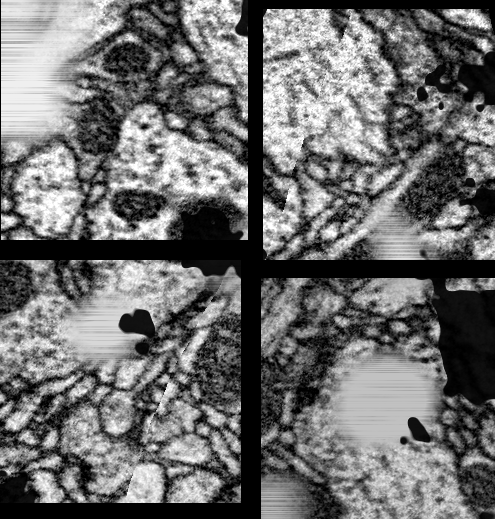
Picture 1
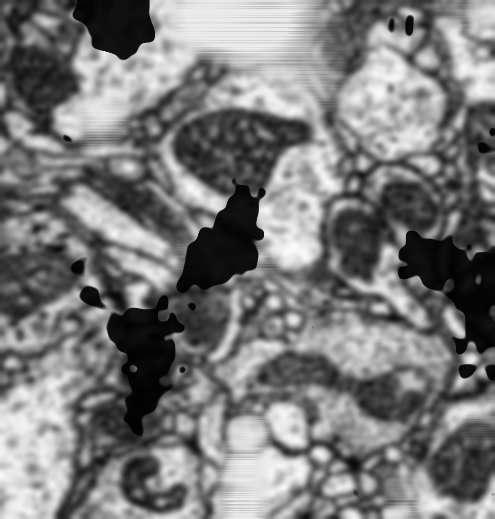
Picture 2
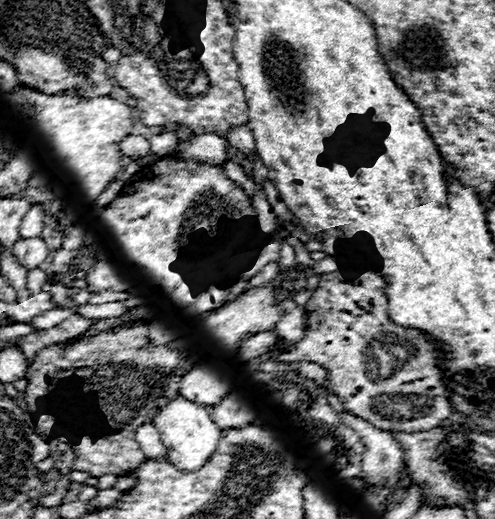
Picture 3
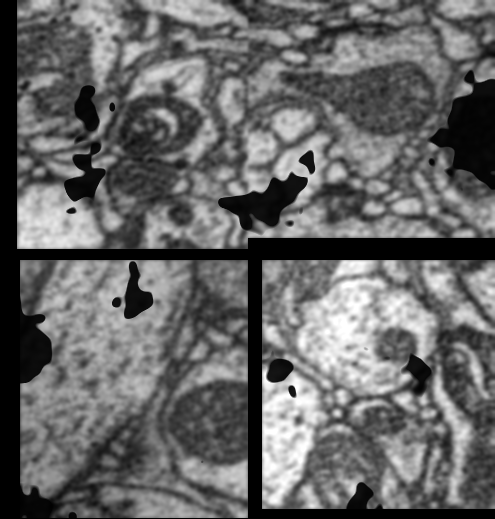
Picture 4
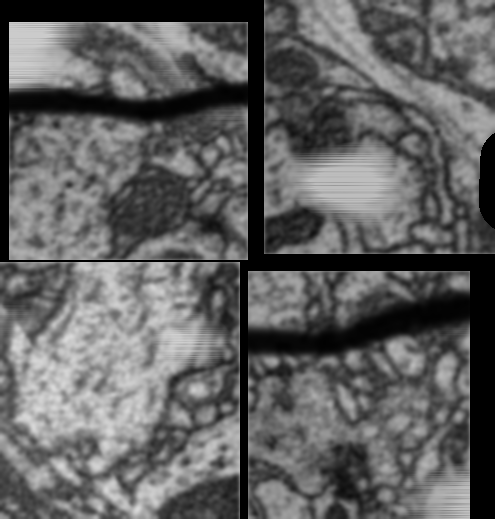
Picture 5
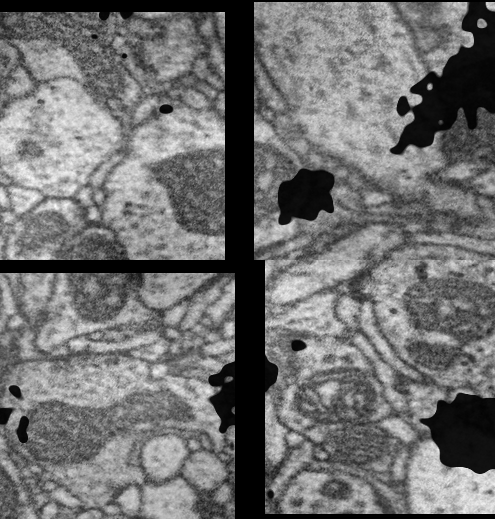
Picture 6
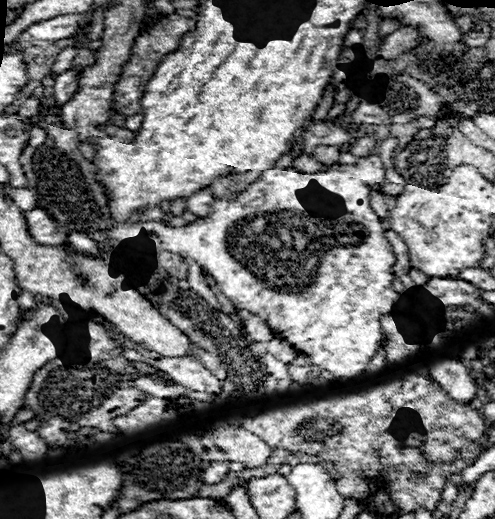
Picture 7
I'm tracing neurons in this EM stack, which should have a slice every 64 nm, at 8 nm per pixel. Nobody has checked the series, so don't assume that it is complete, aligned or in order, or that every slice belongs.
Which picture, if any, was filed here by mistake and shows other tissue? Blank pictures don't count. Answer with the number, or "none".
none

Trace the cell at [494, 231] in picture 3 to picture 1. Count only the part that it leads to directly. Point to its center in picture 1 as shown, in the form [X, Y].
[458, 211]

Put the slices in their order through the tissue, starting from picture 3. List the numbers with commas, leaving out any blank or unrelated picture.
3, 4, 6, 2, 7, 5, 1

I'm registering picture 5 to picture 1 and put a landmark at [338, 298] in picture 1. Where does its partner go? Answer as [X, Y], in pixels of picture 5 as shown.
[102, 63]

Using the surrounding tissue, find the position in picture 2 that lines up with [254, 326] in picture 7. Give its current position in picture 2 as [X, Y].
[203, 220]

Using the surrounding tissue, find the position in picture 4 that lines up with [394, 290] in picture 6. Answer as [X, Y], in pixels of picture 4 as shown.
[93, 26]

